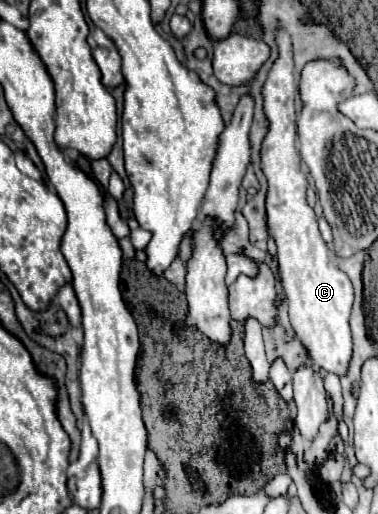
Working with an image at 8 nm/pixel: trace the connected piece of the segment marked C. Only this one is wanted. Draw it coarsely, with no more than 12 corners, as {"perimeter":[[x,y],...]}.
{"perimeter":[[291,41],[265,85],[261,163],[291,327],[347,373],[353,285],[329,261],[295,149]]}

